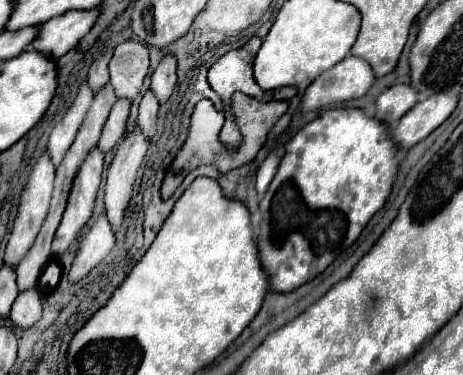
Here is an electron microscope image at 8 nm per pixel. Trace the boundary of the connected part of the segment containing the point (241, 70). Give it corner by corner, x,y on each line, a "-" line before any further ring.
252,37
244,47
236,51
228,51
224,57
220,57
208,71
208,83
210,87
224,99
224,105
232,103
232,95
236,91
242,91
258,101
276,101
276,99
292,99
296,97
298,89
276,89
276,91
264,91
256,83
252,75
254,57
262,45
260,37

